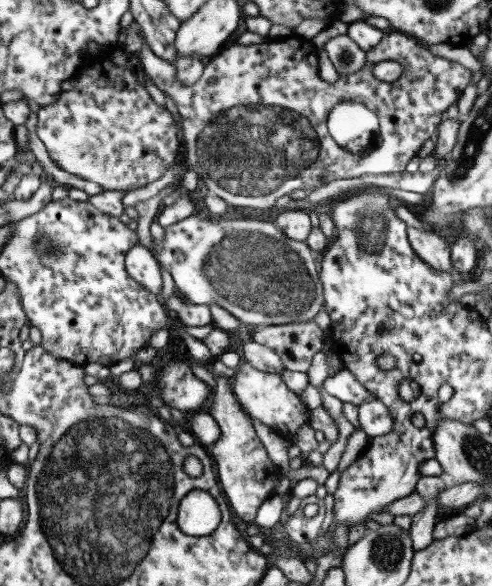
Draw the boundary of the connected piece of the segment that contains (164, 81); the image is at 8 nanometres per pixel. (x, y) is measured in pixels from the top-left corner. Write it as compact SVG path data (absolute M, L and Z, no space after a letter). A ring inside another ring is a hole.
M131 22L126 29L120 29L120 35L117 41L122 45L122 49L129 54L139 57L139 61L143 66L145 75L152 80L152 83L163 91L167 97L171 97L176 103L177 110L180 114L180 139L184 141L184 145L187 147L186 151L186 163L188 167L199 175L200 183L204 183L204 187L208 187L208 192L211 195L219 196L220 199L227 201L228 205L232 207L254 207L254 209L270 209L272 206L276 206L278 199L292 195L292 191L305 191L308 194L313 191L316 182L320 182L322 179L327 179L328 181L334 181L334 179L352 179L352 177L359 177L364 174L378 173L378 174L388 174L388 173L398 173L405 169L408 162L413 158L418 156L418 152L422 149L422 145L427 139L432 137L432 133L436 131L436 127L439 127L442 121L442 115L448 111L450 105L457 103L460 94L468 85L471 84L471 79L473 73L460 65L460 63L455 63L454 61L448 61L448 59L443 59L442 57L435 57L430 53L428 45L420 42L418 39L402 34L396 31L389 31L378 43L378 46L372 48L372 50L366 53L366 64L362 67L362 70L351 73L350 75L339 75L338 79L334 83L328 83L324 81L320 73L319 67L319 57L318 50L311 40L304 37L291 36L281 40L269 40L262 42L260 44L251 45L238 45L237 43L232 43L225 49L222 49L216 54L216 57L205 66L205 70L201 75L201 78L192 86L184 85L181 81L178 81L176 77L176 67L173 63L168 63L160 57L156 57L150 47L148 47L148 42L146 41L145 35L139 32L139 25L136 22ZM382 61L396 61L402 65L402 75L392 83L386 83L377 79L373 74L373 69L382 63ZM345 99L350 99L358 103L363 103L370 111L373 111L379 117L379 132L377 133L372 149L366 154L351 154L348 150L340 147L334 138L329 134L327 128L327 117L330 111L336 107L337 103L344 101Z

